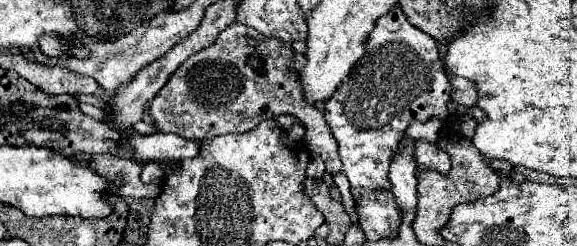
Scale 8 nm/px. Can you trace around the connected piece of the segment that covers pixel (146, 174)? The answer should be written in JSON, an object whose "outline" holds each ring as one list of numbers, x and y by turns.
{"outline":[[150,161,150,163,146,163,146,165,142,167,140,179,142,179,142,183,152,183,152,181,164,179,164,175,166,175,164,165,162,165,160,161]]}

